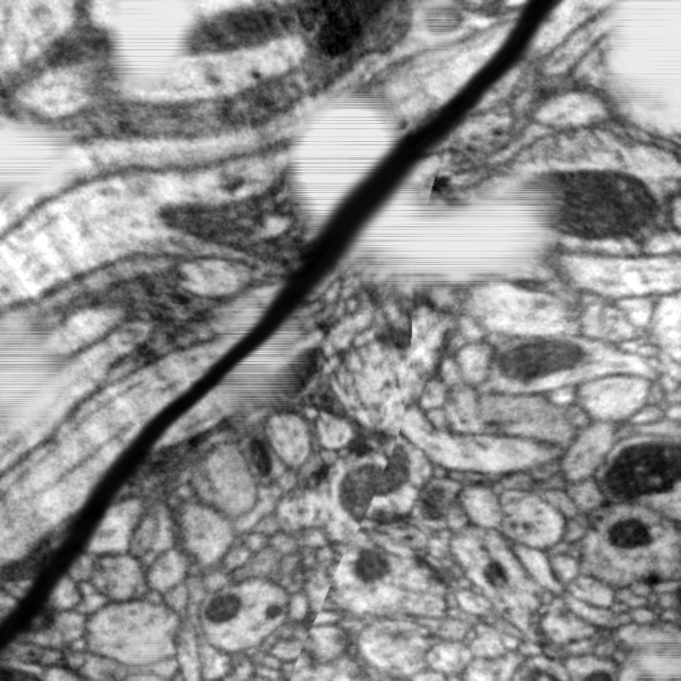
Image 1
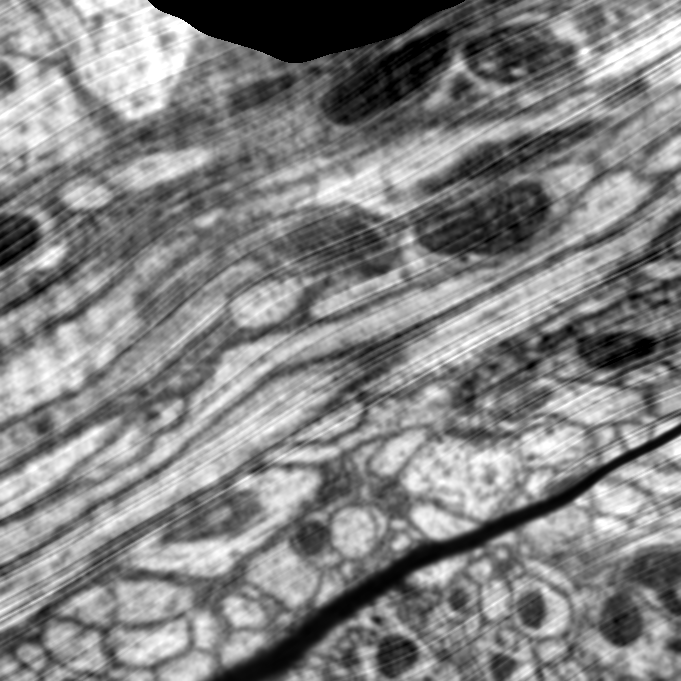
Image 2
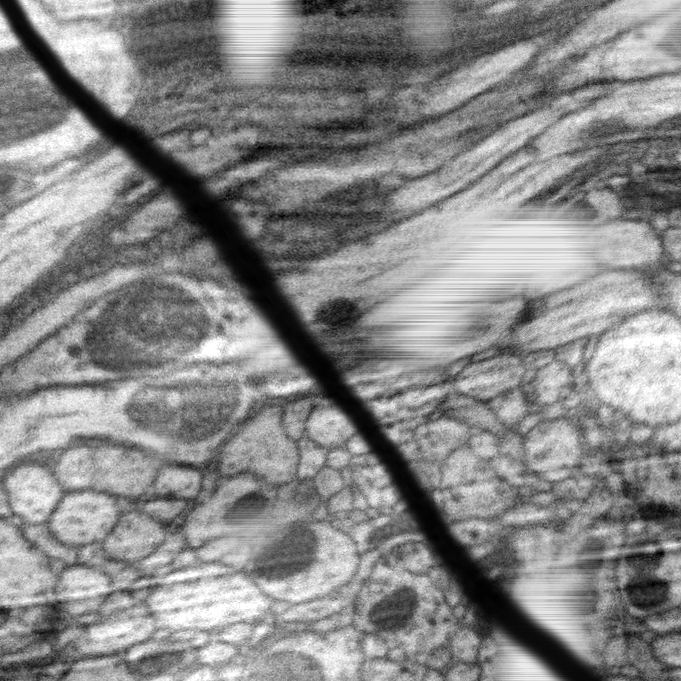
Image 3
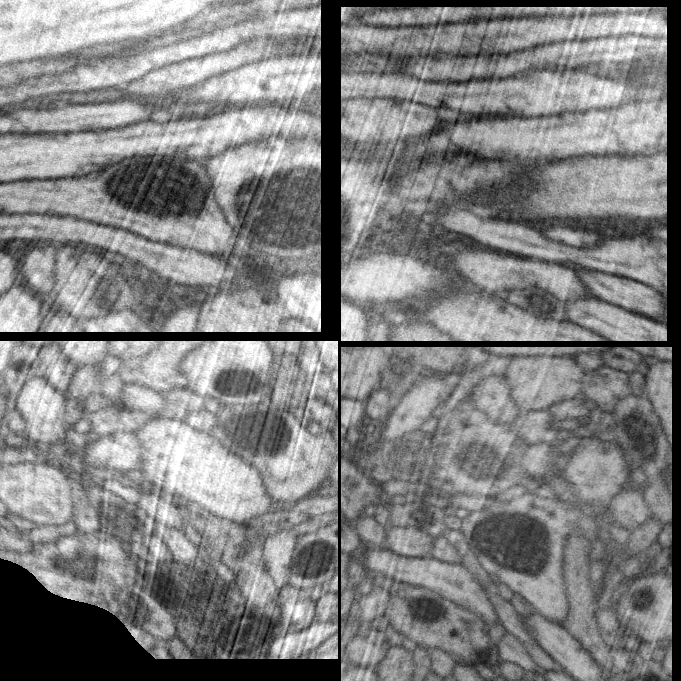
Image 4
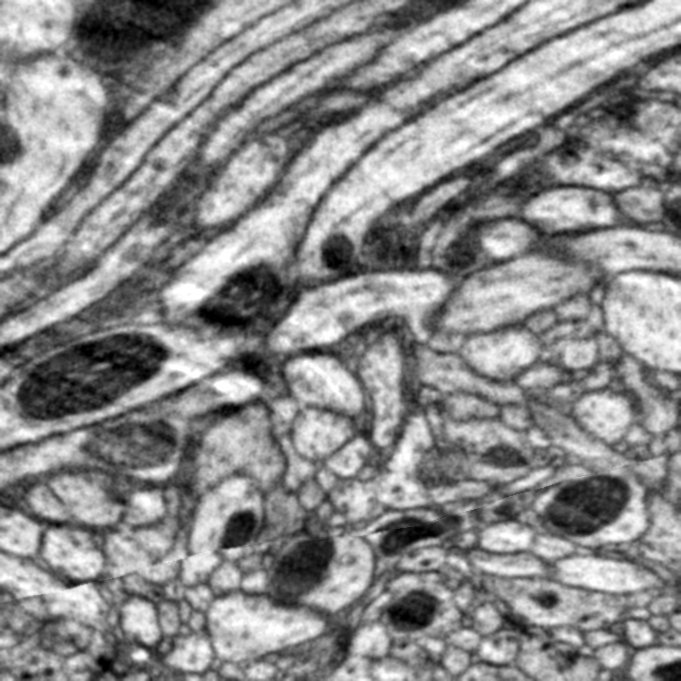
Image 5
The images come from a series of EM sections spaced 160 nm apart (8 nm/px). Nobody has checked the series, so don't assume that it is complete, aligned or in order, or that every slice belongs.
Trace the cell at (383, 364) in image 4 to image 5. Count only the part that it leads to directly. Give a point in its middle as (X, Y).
(315, 436)

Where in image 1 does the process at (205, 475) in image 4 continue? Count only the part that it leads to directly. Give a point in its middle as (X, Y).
(135, 633)

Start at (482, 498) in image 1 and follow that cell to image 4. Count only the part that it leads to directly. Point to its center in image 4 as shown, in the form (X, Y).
(412, 542)

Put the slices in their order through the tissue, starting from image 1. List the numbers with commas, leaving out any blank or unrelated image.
1, 2, 3, 5, 4

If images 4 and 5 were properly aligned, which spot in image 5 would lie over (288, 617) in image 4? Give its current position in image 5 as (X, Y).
(416, 672)

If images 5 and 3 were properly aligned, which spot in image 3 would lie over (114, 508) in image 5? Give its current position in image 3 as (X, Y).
(139, 480)

